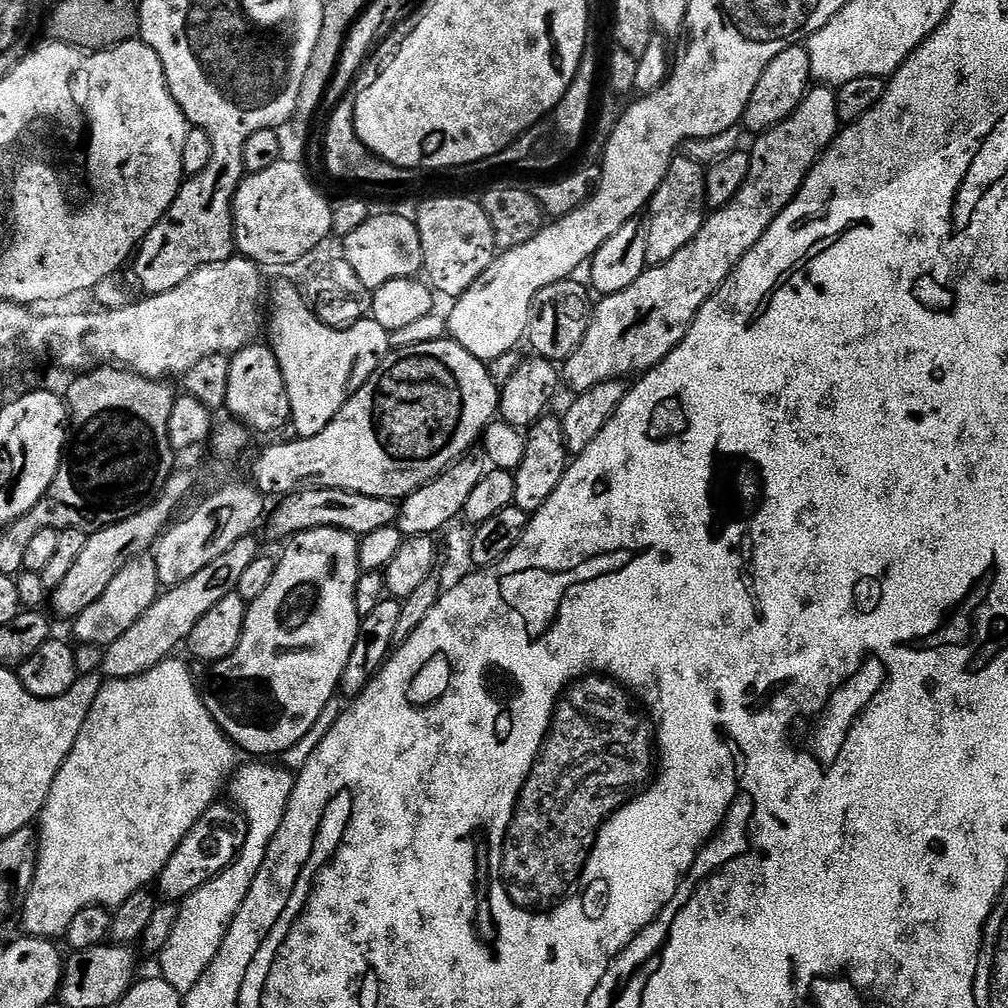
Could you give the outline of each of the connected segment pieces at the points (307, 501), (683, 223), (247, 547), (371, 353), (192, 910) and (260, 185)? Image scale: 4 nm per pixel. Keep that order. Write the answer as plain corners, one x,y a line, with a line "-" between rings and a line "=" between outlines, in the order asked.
305,487
303,490
283,497
279,501
276,513
272,516
272,532
276,536
291,538
300,532
309,532
315,528
337,528
351,532
357,538
380,530
382,527
395,525
398,520
397,501
386,498
370,498
341,488
=
680,154
673,159
672,165
668,168
668,176
660,184
660,189
652,195
650,201
650,213
652,217
646,220
648,230
648,258
653,265
664,264
699,234
700,228
706,221
706,172
702,164
693,160
687,154
=
252,534
243,536
238,542
234,542
234,546
230,546
230,550
226,550
226,554
222,554
222,558
214,558
214,562
206,566
206,570
198,570
194,578
161,591
156,601
146,610
146,614
142,614
142,618
138,618
138,622
134,622
134,626
130,626
130,630
126,630
122,638
107,645
103,675
106,674
105,677
108,678
140,676
149,672
156,664
169,659
175,653
172,651
187,641
198,622
202,622
202,618
206,618
206,614
210,614
210,610
214,610
218,602
239,589
242,574
246,574
258,555
254,537
=
282,280
271,287
268,298
268,321
266,324
266,336
268,332
268,345
274,351
279,360
279,368
282,370
287,386
287,396
290,398
292,418
291,427
299,439
312,438
320,434
326,426
333,422
341,408
351,399
352,395
372,379
383,365
382,360
391,353
390,335
381,323
375,318
359,320
354,326
346,329
326,326
309,308
303,291
=
248,762
248,764
239,769
233,775
230,781
230,792
232,788
231,803
242,813
245,820
248,821
248,837
244,840
244,846
240,849
240,855
236,857
235,865
227,868
218,878
214,878
206,886
188,897
186,907
188,909
179,913
179,919
176,922
175,930
169,938
167,946
163,952
159,953
160,968
162,971
162,979
170,982
170,986
174,986
174,990
181,994
187,994
194,990
194,986
198,986
198,982
212,967
216,956
220,953
220,949
224,947
224,939
228,936
228,930
232,923
235,922
236,916
240,913
241,908
248,903
248,895
252,892
252,884
256,881
256,876
264,867
266,867
270,857
268,848
272,844
272,839
278,834
278,830
282,826
282,822
288,813
290,806
290,798
292,792
296,788
296,776
288,773
284,768
275,768
272,762
=
279,160
261,173
245,175
232,203
235,224
235,251
246,259
259,264
261,269
284,268
296,264
311,254
320,243
333,235
333,205
312,185
310,177
304,173
305,165
294,161

